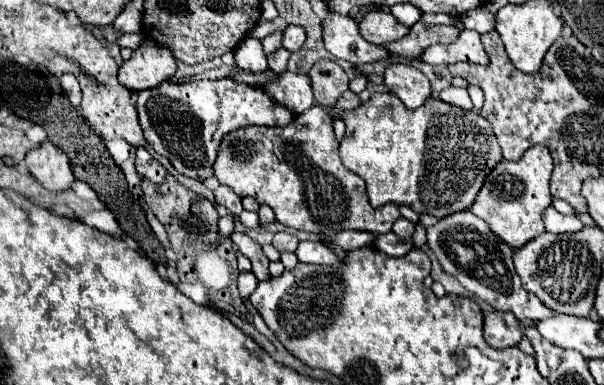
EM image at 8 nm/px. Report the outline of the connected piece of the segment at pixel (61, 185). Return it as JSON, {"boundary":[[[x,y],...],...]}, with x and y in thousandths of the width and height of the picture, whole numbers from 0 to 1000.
{"boundary":[[[84,369],[48,390],[41,421],[48,447],[84,499],[108,499],[124,473],[111,400]]]}

